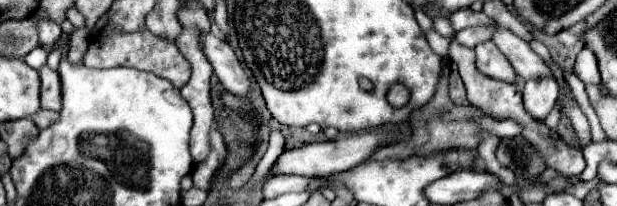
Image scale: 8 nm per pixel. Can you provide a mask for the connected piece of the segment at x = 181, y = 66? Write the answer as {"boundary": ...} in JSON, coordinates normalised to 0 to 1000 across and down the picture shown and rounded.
{"boundary":[[[216,150],[216,160],[183,160],[183,170],[154,170],[147,180],[144,238],[138,257],[138,316],[160,325],[160,335],[180,335],[180,325],[216,325],[229,345],[245,345],[254,374],[267,374],[277,393],[287,432],[293,432],[310,364],[310,316],[297,277],[297,257],[287,238],[284,209],[274,209],[267,189],[251,180],[245,150]]]}

